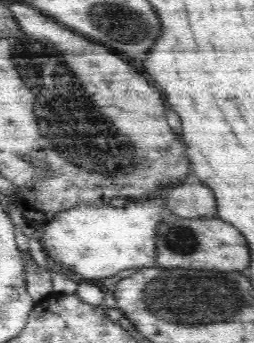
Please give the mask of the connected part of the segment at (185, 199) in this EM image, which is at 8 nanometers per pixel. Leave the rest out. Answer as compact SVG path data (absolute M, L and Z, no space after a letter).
M180 185L168 191L168 207L176 215L188 215L188 218L216 217L214 193L204 185Z

